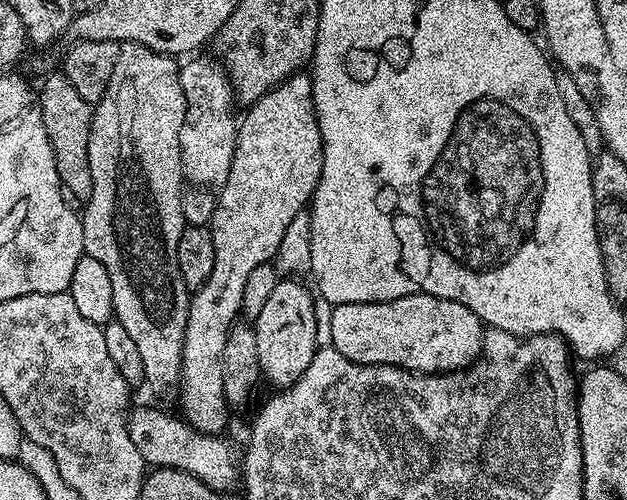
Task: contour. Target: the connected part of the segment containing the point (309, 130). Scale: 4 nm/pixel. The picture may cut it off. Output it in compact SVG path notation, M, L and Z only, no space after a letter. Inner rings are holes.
M299 71L277 85L271 93L249 106L245 113L246 118L243 116L238 126L232 167L224 187L218 192L218 206L208 226L212 247L216 251L212 275L208 275L201 289L193 290L184 331L180 413L201 433L221 434L226 425L228 406L224 395L224 342L228 340L230 326L239 320L248 275L252 275L258 265L273 262L280 239L284 239L284 231L288 231L288 223L292 223L292 219L296 219L296 215L303 212L313 198L322 170L322 136L314 110L312 83L305 72Z

